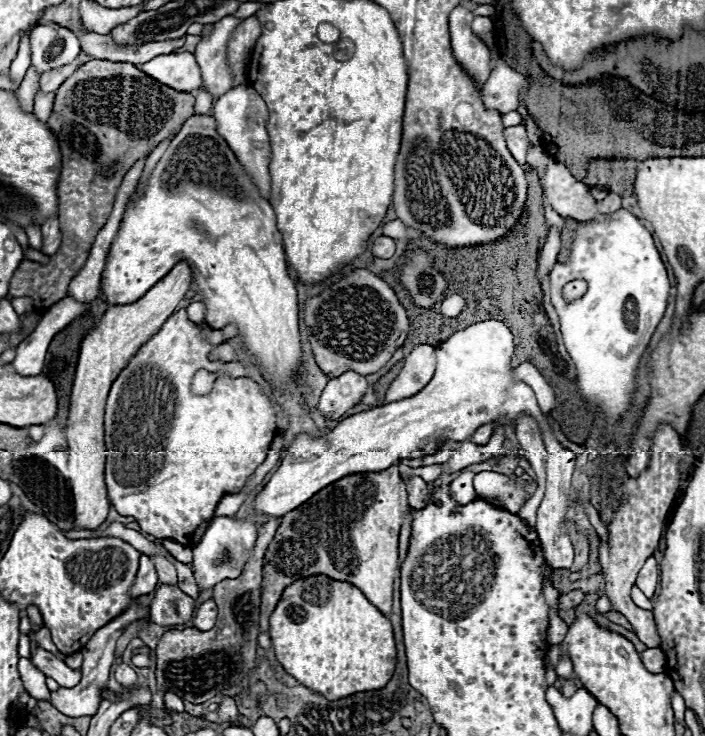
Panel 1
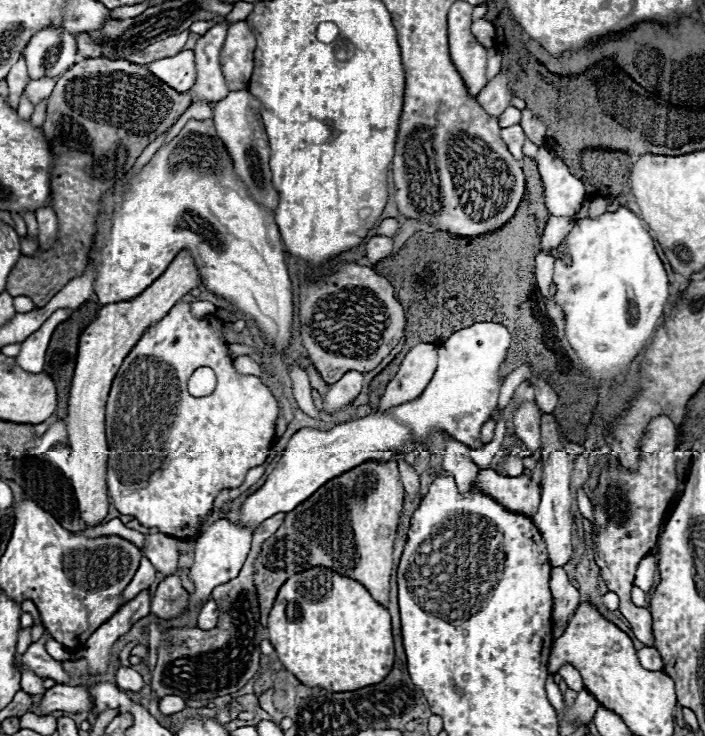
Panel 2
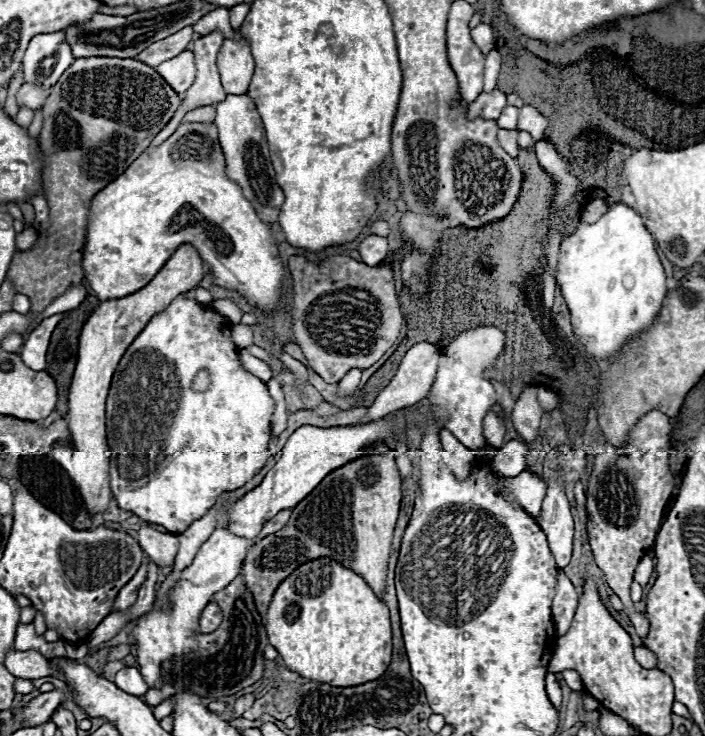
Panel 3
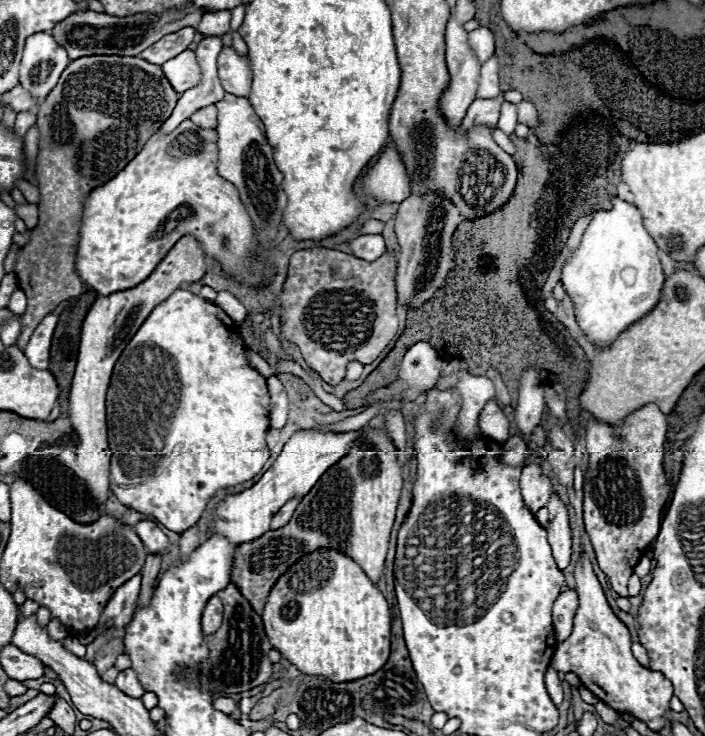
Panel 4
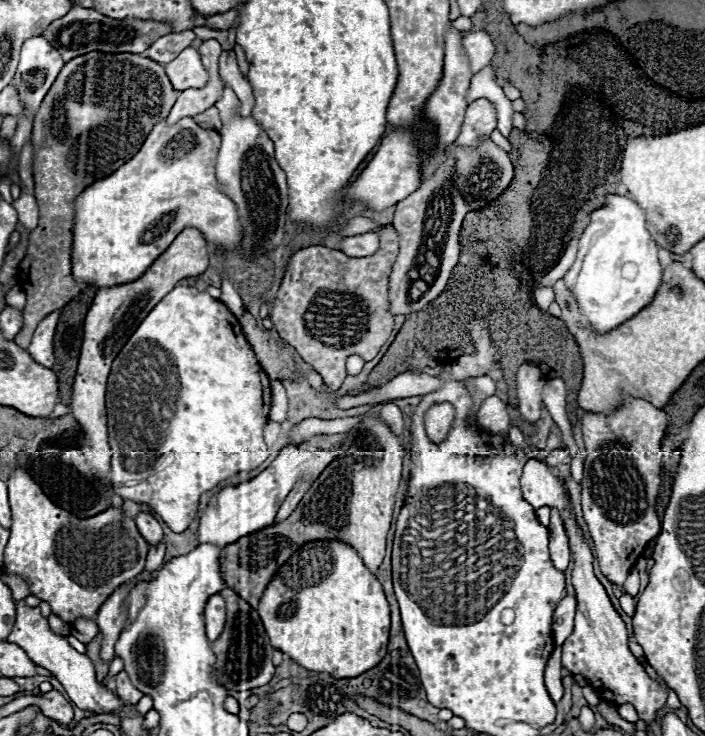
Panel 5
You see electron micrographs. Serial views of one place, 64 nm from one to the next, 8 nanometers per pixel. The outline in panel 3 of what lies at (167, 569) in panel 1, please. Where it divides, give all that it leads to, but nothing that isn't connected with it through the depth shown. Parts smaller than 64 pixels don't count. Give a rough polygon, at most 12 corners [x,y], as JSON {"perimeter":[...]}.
{"perimeter":[[144,524],[142,550],[158,564],[172,564],[178,538]]}

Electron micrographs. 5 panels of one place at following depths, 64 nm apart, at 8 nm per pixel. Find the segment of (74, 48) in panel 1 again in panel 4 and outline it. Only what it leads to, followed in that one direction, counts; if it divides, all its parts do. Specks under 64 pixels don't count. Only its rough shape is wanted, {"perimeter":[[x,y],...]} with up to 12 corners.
{"perimeter":[[48,32],[26,38],[18,84],[38,102],[70,58]]}

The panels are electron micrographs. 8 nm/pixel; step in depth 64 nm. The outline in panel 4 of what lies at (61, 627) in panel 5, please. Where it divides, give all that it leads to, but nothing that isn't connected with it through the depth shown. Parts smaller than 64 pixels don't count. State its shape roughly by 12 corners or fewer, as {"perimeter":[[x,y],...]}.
{"perimeter":[[57,619],[47,625],[53,640],[62,640],[69,636],[67,630]]}

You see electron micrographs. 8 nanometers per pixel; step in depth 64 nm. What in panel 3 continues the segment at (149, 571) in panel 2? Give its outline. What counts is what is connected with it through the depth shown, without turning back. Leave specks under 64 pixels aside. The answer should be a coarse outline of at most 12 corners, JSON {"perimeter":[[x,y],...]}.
{"perimeter":[[146,562],[118,592],[112,612],[128,610],[146,578]]}

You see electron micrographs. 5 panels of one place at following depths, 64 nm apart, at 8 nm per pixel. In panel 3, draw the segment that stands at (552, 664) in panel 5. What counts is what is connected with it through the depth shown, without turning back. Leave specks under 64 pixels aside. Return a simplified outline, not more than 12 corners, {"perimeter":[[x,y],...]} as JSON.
{"perimeter":[[554,672],[546,674],[546,692],[558,708],[562,690]]}

